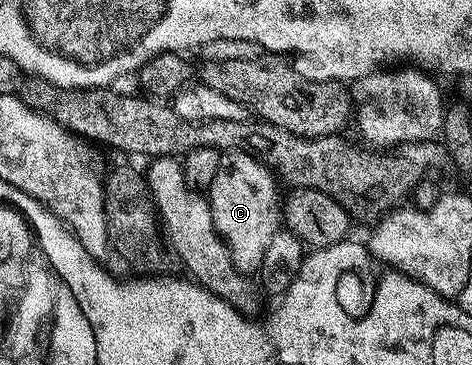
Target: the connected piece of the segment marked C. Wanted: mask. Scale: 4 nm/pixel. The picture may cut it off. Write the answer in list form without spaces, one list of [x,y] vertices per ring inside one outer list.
[[[232,150],[221,155],[215,179],[208,189],[212,224],[216,224],[216,232],[230,253],[232,264],[247,276],[261,271],[264,251],[280,229],[282,206],[278,189],[275,175],[251,154]]]

